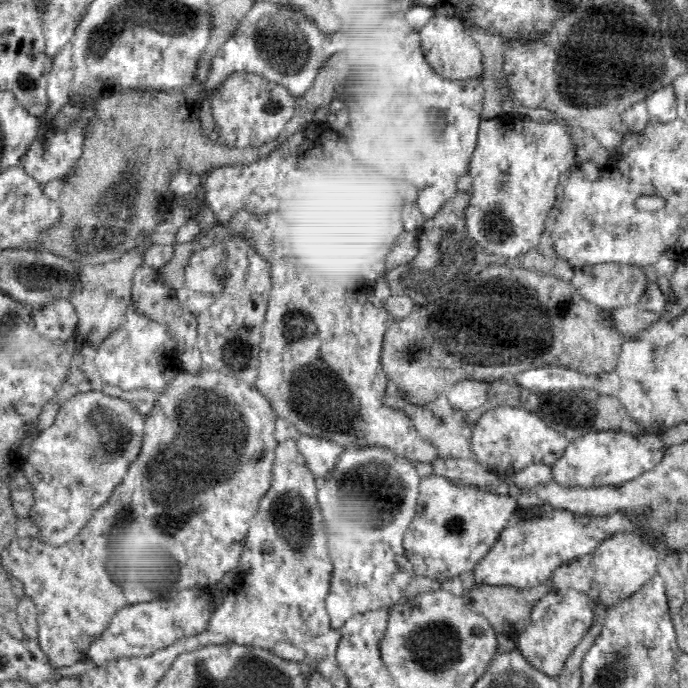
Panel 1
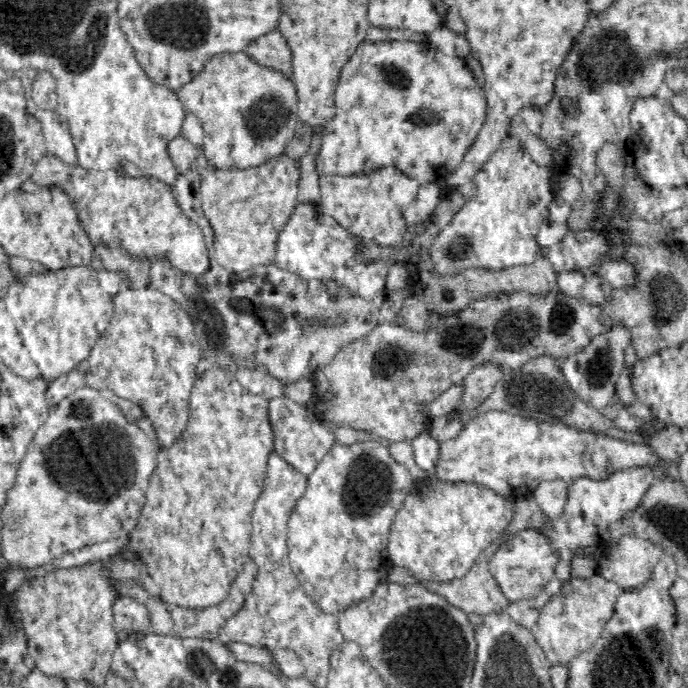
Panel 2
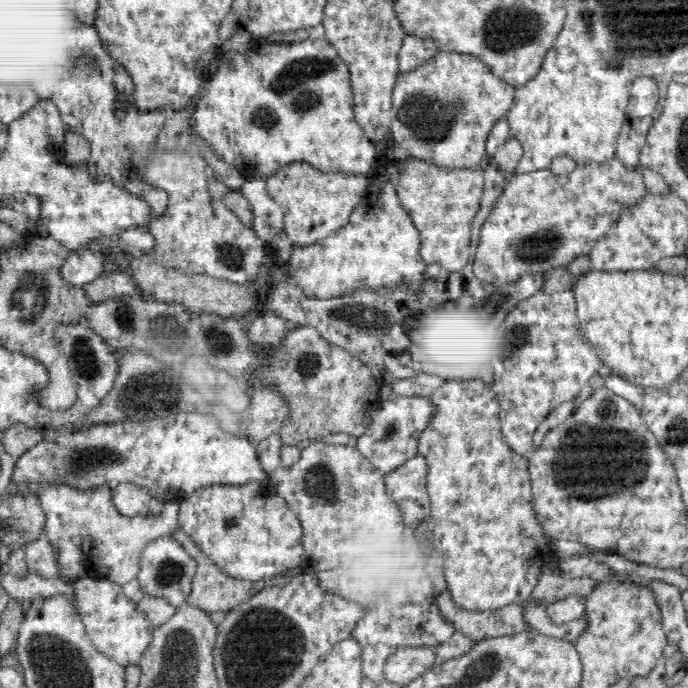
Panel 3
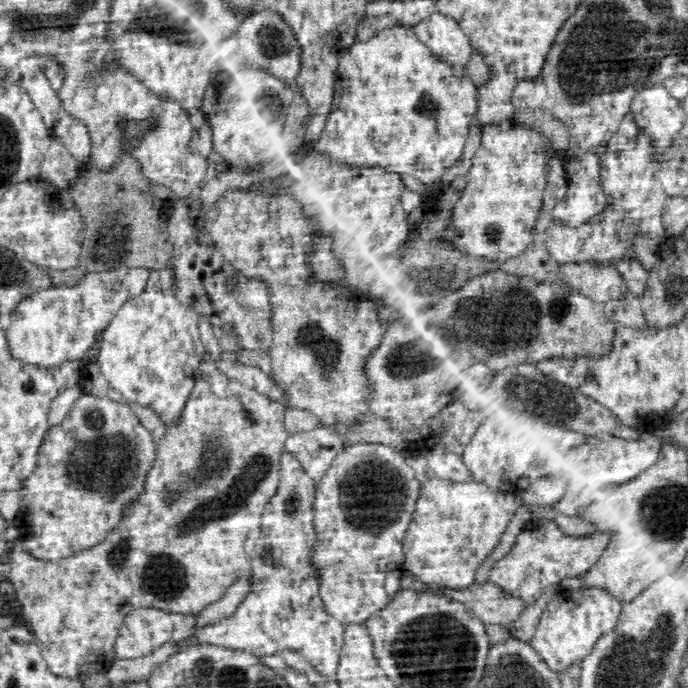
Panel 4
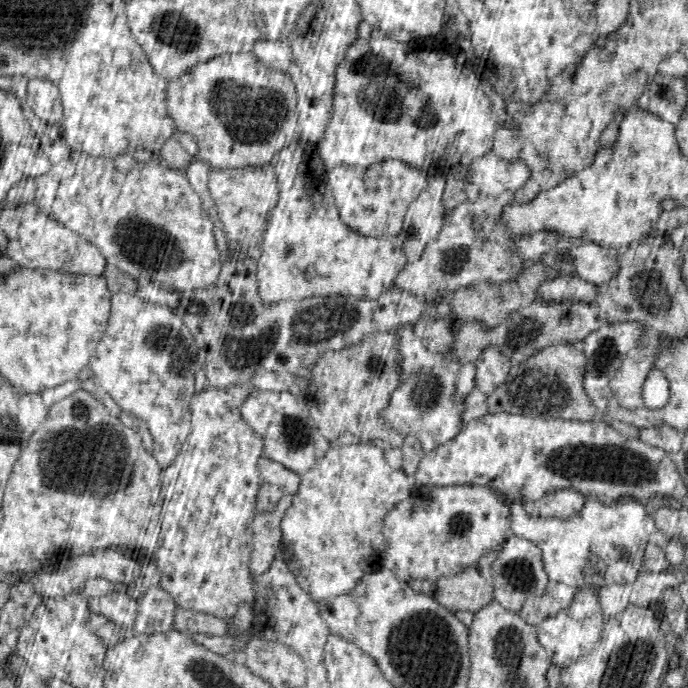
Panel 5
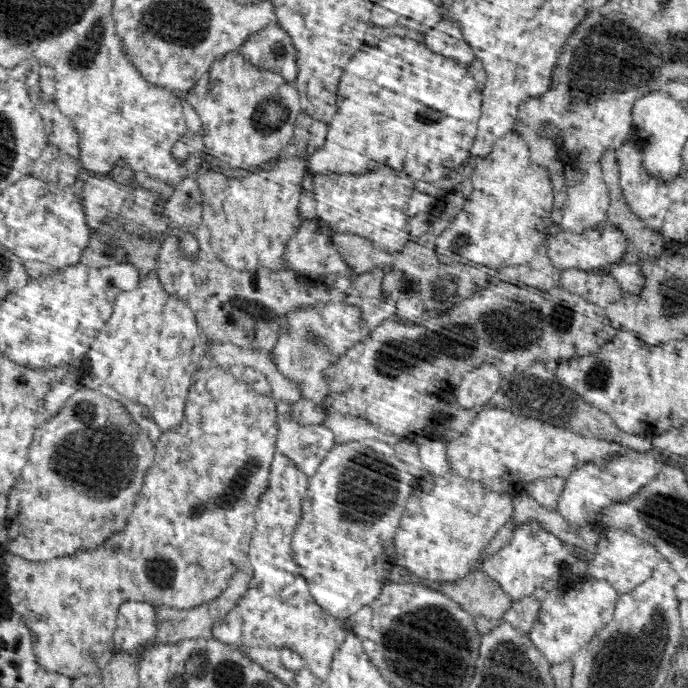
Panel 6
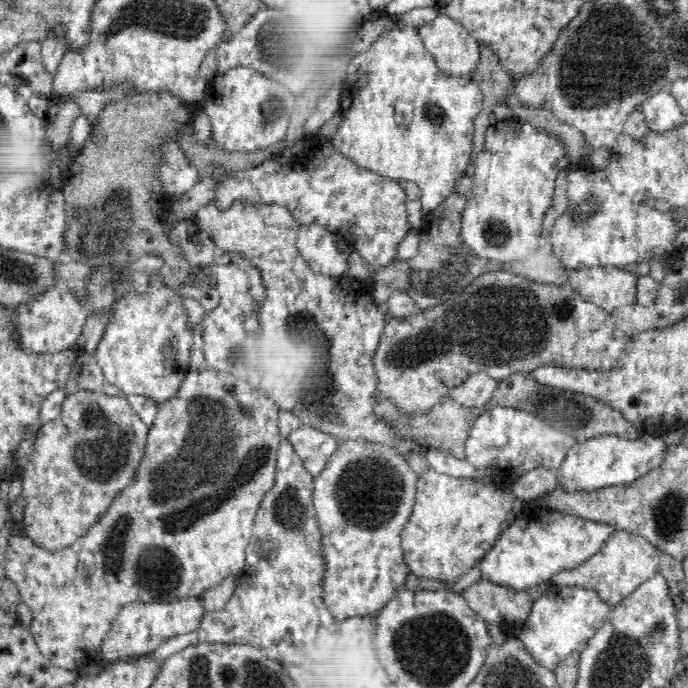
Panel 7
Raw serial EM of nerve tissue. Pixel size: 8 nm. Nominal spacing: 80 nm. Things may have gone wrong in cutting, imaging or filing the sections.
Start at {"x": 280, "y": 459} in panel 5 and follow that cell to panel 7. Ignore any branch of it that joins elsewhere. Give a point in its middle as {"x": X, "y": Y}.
{"x": 315, "y": 448}

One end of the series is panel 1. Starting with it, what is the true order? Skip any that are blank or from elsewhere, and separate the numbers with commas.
1, 7, 4, 6, 2, 3, 5

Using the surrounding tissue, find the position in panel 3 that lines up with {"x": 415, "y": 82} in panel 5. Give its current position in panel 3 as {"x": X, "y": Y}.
{"x": 272, "y": 82}

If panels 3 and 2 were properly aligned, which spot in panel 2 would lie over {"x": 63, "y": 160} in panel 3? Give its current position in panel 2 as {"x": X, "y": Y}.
{"x": 624, "y": 160}

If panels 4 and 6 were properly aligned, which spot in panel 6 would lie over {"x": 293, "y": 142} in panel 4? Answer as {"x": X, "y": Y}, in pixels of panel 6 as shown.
{"x": 300, "y": 146}

